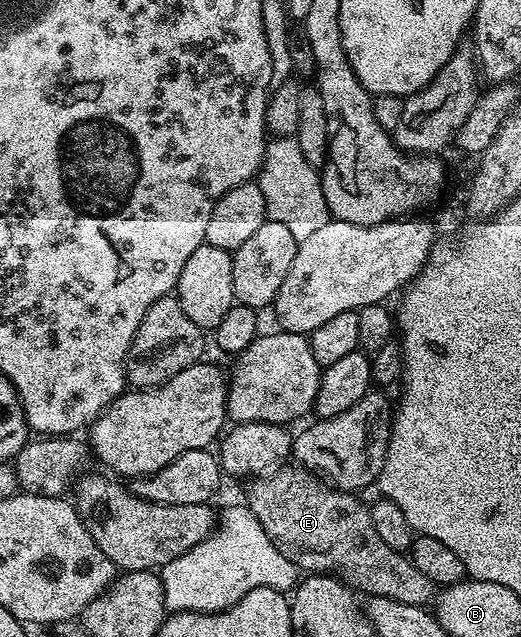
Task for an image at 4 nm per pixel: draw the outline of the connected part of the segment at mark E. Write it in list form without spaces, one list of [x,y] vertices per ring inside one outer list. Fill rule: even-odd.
[[[280,467],[254,478],[247,489],[245,504],[257,515],[261,527],[273,539],[277,551],[304,574],[338,575],[352,589],[368,598],[397,599],[397,603],[430,606],[437,587],[411,561],[407,553],[393,551],[377,535],[371,510],[351,491],[336,491],[316,474],[302,468]]]

